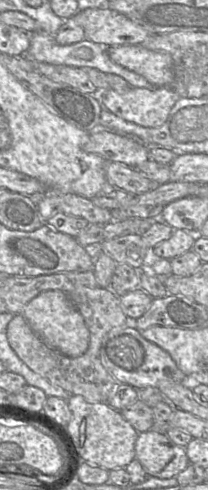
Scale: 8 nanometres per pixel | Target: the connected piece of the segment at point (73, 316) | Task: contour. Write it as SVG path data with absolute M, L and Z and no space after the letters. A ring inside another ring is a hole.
M60 290L44 291L24 307L22 315L35 334L65 356L79 357L87 351L90 341L89 329L66 293Z

